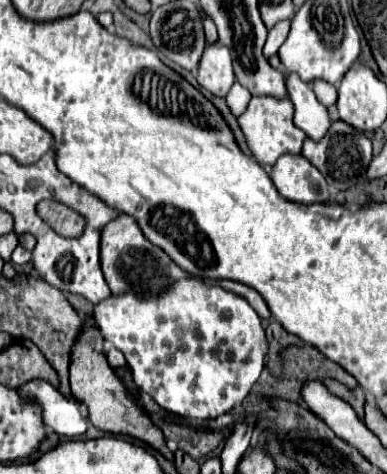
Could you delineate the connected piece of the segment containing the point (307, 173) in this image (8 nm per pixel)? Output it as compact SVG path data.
M281 156L271 180L285 200L297 204L329 204L331 200L323 174L303 156Z

